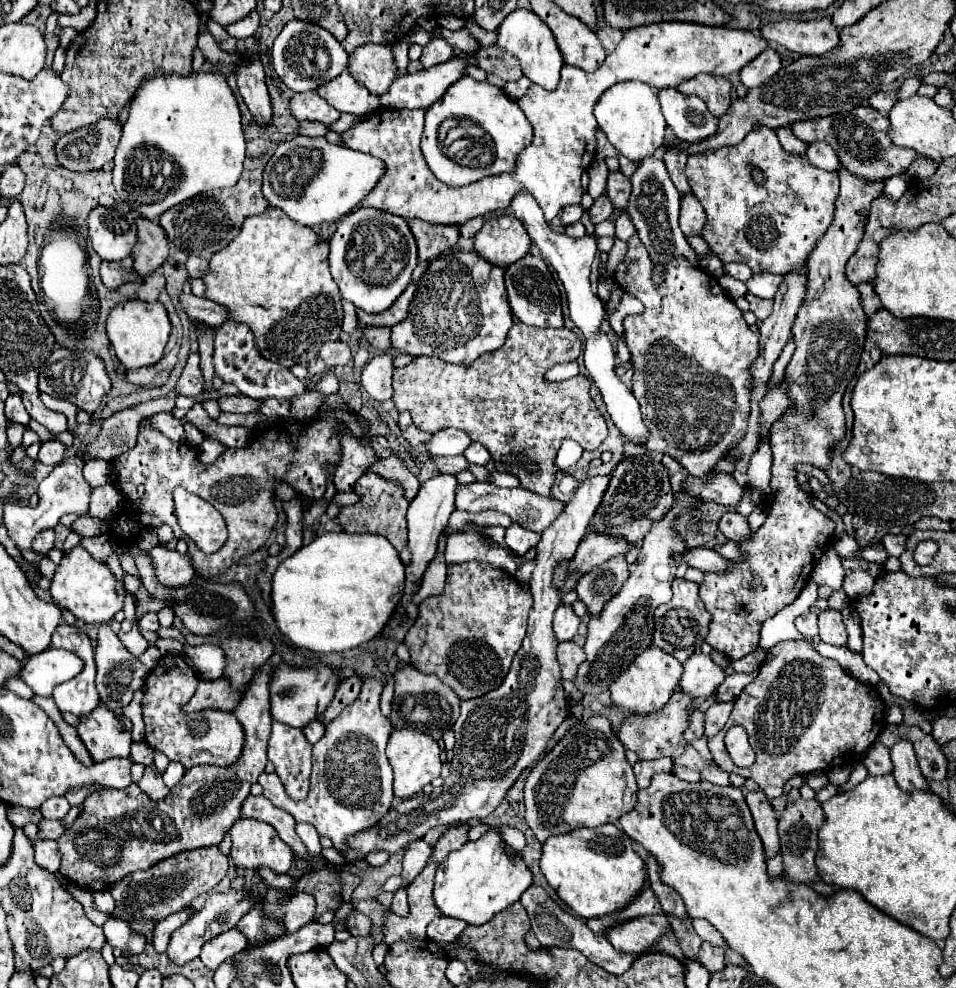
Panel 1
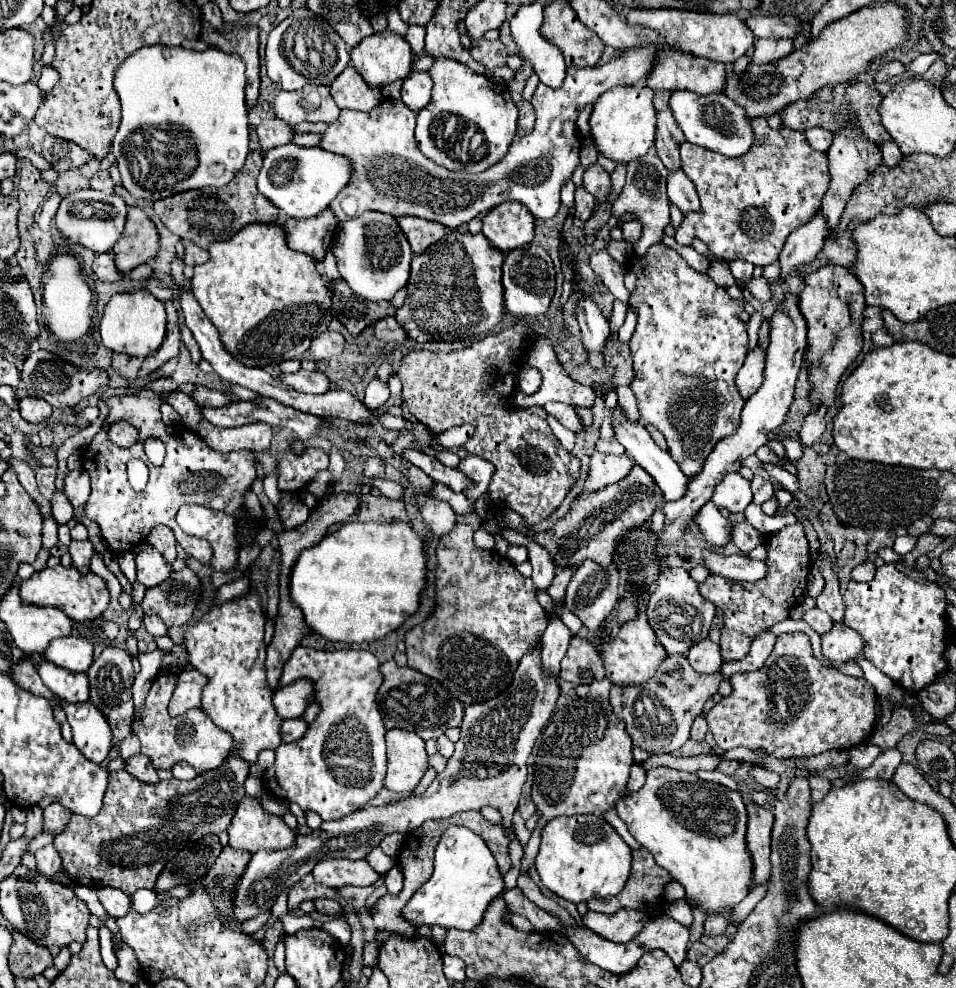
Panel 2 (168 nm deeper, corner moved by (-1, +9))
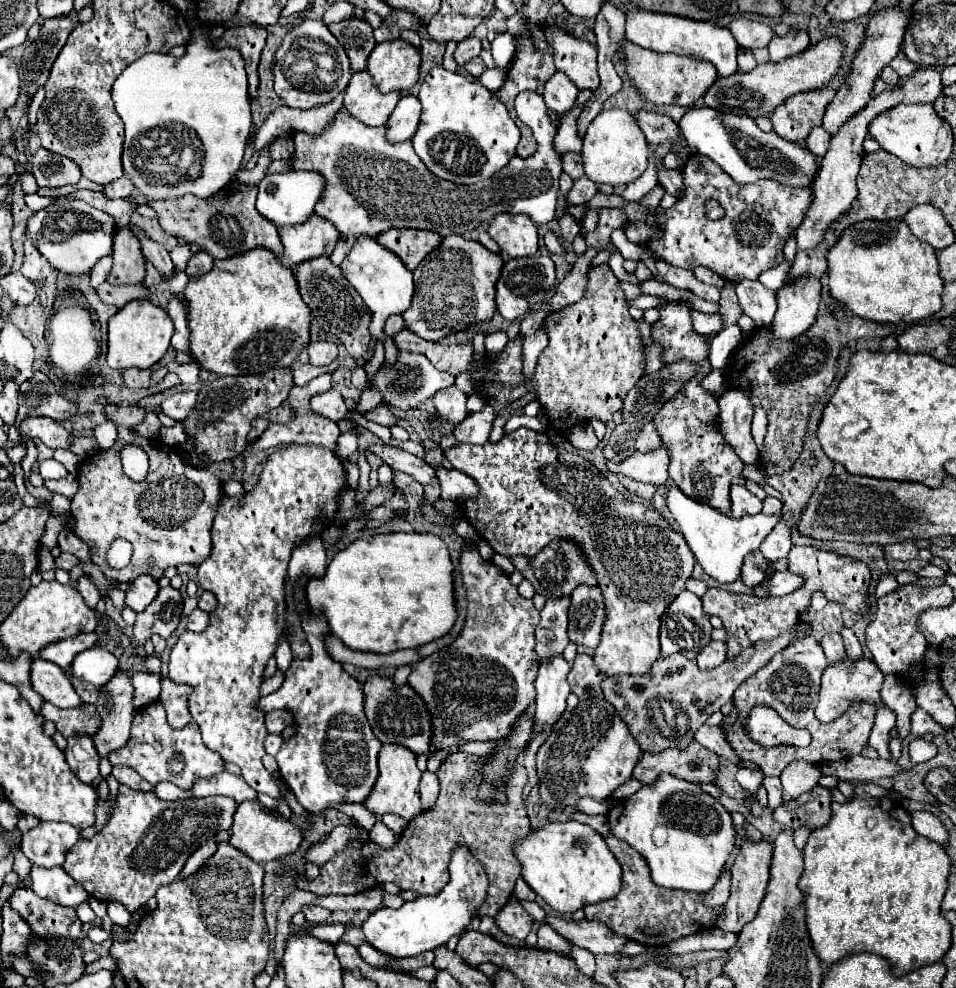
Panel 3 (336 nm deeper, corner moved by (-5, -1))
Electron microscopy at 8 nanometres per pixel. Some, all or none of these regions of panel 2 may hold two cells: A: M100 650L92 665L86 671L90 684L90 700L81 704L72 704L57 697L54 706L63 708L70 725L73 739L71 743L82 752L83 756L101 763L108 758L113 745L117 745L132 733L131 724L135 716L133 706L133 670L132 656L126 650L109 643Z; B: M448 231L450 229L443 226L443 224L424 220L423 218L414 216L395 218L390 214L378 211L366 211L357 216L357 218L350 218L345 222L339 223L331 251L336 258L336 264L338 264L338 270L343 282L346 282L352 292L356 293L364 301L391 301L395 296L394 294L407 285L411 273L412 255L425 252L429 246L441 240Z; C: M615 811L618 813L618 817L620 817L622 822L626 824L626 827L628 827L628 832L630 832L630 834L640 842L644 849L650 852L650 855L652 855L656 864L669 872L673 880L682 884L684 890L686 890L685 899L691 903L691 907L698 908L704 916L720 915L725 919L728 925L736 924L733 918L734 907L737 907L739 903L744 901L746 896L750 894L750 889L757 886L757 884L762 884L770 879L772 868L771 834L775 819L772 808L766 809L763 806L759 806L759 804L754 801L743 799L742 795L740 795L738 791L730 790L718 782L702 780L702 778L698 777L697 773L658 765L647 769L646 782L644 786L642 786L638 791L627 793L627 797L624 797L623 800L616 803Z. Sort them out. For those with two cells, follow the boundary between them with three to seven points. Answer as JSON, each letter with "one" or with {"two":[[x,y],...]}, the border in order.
{"A":{"two":[[90,700],[101,709],[108,720],[112,728],[113,744]]},"B":{"two":[[397,218],[397,223],[408,241],[412,254]]},"C":{"two":[[746,800],[744,803],[747,813],[746,843],[753,861],[753,886]]}}

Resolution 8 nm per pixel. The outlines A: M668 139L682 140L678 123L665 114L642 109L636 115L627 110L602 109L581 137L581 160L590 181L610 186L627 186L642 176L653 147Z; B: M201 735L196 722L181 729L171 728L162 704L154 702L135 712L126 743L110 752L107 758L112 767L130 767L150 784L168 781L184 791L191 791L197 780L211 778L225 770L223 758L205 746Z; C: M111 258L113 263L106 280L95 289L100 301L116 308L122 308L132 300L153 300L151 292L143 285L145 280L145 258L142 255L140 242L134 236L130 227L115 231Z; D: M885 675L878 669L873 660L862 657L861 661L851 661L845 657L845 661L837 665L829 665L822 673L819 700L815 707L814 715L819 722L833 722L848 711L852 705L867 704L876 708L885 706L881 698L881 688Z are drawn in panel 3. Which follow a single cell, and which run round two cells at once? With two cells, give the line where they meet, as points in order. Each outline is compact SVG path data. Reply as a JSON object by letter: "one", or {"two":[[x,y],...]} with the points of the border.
{"A":{"two":[[634,115],[633,118],[637,126],[644,134],[647,144],[651,148]]},"B":"one","C":{"two":[[105,281],[114,285],[125,283],[139,283],[142,285]]},"D":"one"}

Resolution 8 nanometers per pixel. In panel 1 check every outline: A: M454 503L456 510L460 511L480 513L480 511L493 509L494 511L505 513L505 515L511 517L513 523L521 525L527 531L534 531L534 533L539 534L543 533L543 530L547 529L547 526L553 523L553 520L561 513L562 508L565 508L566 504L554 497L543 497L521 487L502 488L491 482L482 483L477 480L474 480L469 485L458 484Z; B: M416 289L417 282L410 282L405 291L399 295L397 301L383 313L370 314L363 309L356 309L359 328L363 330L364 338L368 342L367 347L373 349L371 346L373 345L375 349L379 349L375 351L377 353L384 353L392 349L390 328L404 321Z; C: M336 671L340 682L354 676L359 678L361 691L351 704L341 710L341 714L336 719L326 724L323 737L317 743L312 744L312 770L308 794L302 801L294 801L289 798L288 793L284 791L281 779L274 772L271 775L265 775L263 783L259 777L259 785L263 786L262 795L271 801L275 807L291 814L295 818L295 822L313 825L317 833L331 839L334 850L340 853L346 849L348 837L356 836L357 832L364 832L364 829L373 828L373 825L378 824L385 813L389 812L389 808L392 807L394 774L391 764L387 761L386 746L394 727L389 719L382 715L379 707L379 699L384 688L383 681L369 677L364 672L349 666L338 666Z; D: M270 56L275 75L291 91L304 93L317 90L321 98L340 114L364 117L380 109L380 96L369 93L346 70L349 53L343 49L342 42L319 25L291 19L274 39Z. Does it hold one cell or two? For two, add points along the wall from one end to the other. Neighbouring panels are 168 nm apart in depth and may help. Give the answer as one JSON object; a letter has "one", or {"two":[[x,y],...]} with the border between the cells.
{"A":"one","B":{"two":[[390,327],[364,326],[362,328]]},"C":"one","D":{"two":[[346,70],[323,84],[318,90]]}}

